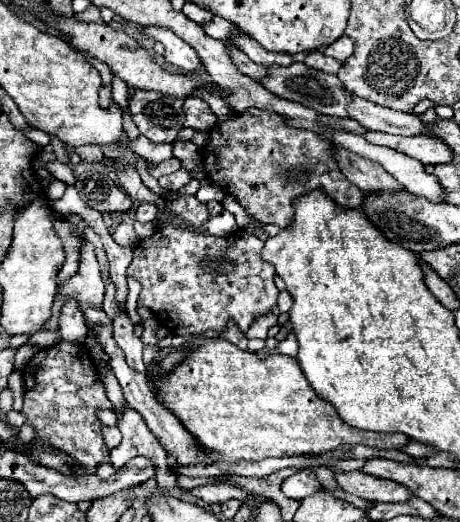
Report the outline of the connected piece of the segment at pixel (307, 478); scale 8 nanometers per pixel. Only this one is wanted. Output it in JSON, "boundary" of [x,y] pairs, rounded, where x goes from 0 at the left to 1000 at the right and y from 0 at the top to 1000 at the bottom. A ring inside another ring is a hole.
{"boundary":[[[646,904],[637,912],[628,912],[615,927],[611,927],[611,939],[624,954],[637,954],[637,958],[659,958],[663,950],[676,950],[685,943],[693,943],[693,920],[676,908],[676,904]]]}

